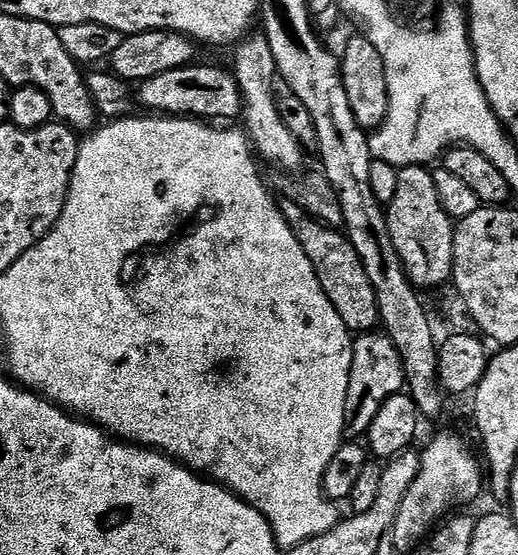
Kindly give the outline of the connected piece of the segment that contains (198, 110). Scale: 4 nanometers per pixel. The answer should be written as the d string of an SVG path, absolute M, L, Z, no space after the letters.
M192 64L173 72L161 72L161 76L147 78L138 83L137 102L144 111L159 116L215 120L211 118L238 119L243 112L243 97L230 69L218 70L215 66Z

